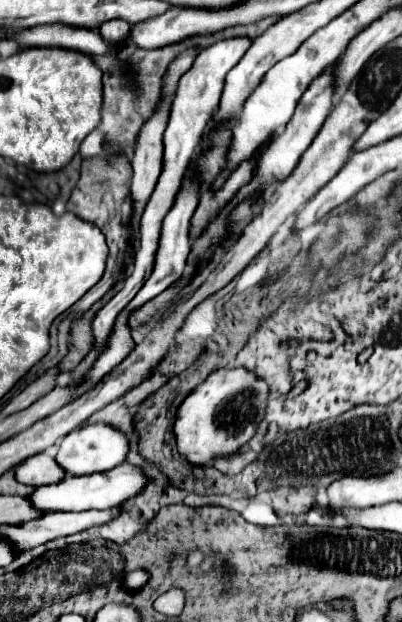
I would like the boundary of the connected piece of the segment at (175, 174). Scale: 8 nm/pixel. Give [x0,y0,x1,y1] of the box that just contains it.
[70,36,252,384]

